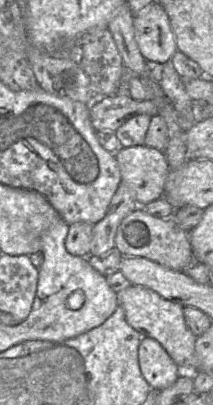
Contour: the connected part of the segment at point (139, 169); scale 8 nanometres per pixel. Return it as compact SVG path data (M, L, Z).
M147 145L121 147L114 153L121 174L121 184L126 184L136 199L139 207L160 199L170 171L165 153Z

